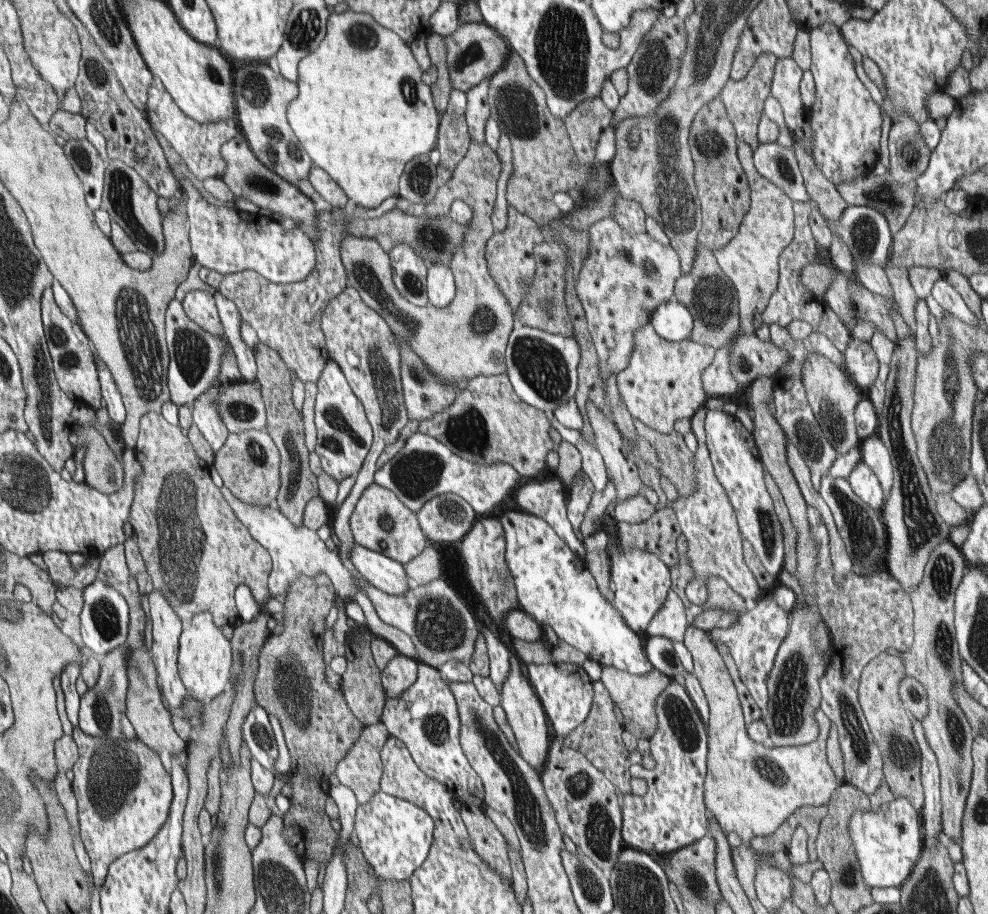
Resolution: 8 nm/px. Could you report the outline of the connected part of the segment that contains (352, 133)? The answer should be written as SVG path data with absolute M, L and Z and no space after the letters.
M343 11L342 13L331 14L331 21L328 22L327 38L324 38L318 49L314 49L299 62L299 77L297 86L299 94L288 106L287 118L290 120L292 130L302 143L304 150L309 154L314 166L327 171L329 175L346 193L351 200L351 206L358 212L365 209L373 209L383 204L387 198L399 197L399 182L403 175L405 164L417 156L427 154L437 146L439 131L439 116L432 98L432 87L422 81L423 70L416 60L413 50L406 44L396 32L380 26L370 13L357 13L354 11Z

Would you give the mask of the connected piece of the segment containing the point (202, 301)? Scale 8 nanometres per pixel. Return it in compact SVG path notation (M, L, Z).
M191 290L181 303L186 316L194 324L207 330L208 334L223 336L223 326L213 294L204 290Z

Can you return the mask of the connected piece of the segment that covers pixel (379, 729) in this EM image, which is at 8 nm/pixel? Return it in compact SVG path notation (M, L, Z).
M383 723L366 725L362 729L361 736L356 744L352 745L345 757L337 762L336 776L342 784L353 791L359 805L369 802L375 793L381 790L382 776L386 772L382 761L382 750L390 736L391 731Z

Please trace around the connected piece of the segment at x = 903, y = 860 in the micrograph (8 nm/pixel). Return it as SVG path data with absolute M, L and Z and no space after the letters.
M895 796L888 803L883 803L871 810L857 810L849 820L849 837L853 840L857 854L857 862L865 883L873 888L901 887L907 876L910 876L921 850L924 840L920 835L921 812L916 810L906 796Z

